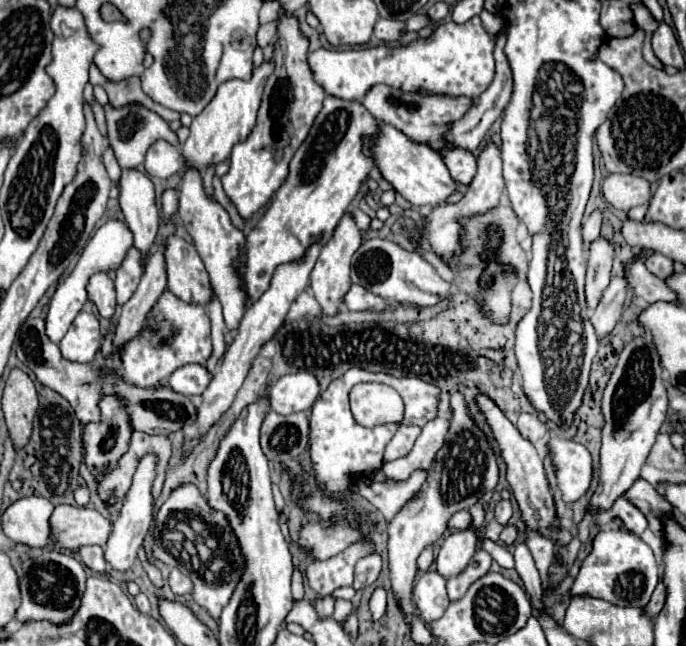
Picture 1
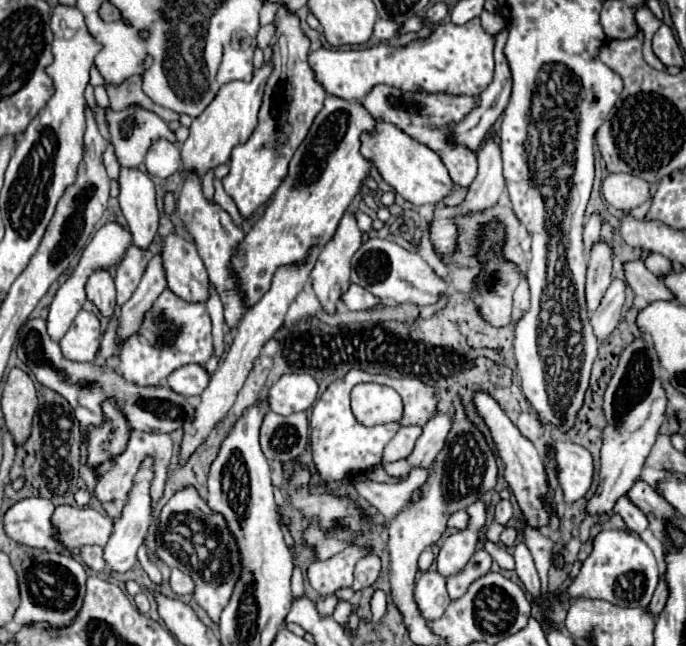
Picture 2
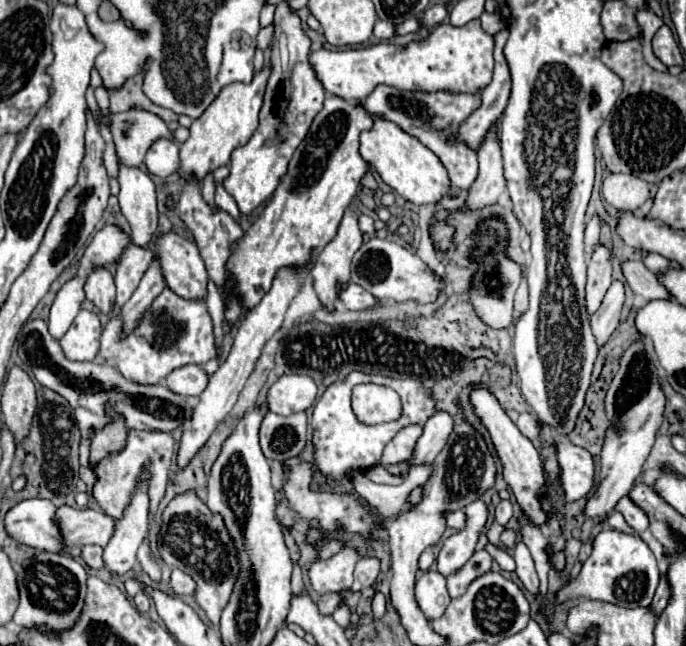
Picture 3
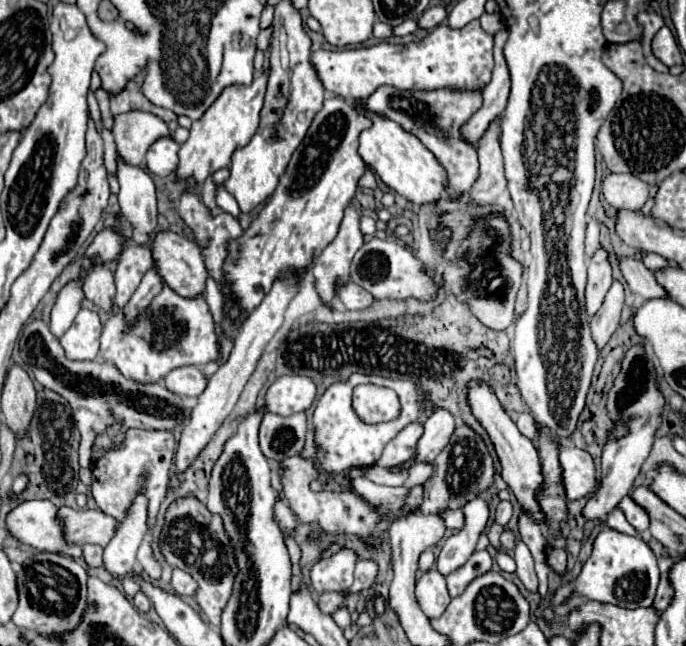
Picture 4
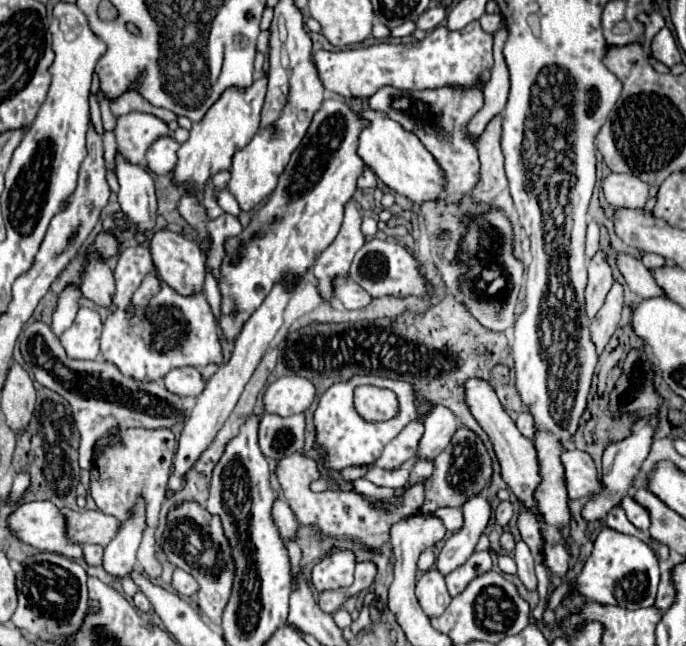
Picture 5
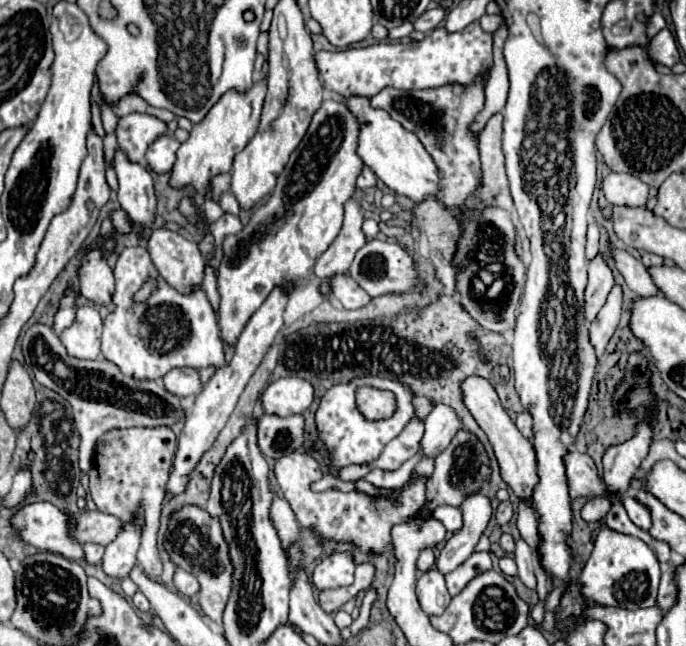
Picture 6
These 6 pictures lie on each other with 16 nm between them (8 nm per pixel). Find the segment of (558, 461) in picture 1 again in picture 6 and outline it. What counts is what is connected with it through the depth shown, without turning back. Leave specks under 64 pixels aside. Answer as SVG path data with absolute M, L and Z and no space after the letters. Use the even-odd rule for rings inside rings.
M570 450L568 456L564 456L564 462L566 462L566 476L572 498L606 496L606 482L598 476L596 464L588 454Z

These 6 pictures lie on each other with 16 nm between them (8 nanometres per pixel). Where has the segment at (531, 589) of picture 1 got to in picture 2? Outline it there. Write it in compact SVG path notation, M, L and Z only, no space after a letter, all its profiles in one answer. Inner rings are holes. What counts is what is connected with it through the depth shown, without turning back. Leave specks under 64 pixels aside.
M518 542L516 544L516 548L514 548L514 560L516 560L516 574L520 576L524 588L534 598L538 598L540 596L540 580L538 580L538 574L536 574L534 560L530 556L530 550L526 548L524 542Z

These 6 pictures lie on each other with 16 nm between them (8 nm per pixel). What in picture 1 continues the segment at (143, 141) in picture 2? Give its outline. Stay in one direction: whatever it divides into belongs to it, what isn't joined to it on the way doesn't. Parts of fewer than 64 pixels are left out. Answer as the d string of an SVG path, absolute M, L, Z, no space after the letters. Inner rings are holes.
M130 104L124 110L114 110L112 106L106 106L106 124L108 124L108 142L114 148L114 154L118 158L118 164L122 168L136 168L138 164L144 162L144 154L146 150L160 138L168 140L170 144L176 146L176 134L168 128L168 124L154 112L138 106L138 104Z

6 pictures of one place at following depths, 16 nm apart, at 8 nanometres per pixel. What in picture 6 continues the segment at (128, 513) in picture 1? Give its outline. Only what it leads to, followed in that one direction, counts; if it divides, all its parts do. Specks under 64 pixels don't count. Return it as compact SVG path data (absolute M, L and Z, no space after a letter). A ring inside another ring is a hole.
M140 516L132 524L124 524L124 532L106 546L104 558L102 558L102 570L114 578L122 580L130 574L132 566L136 564L136 552L140 546Z

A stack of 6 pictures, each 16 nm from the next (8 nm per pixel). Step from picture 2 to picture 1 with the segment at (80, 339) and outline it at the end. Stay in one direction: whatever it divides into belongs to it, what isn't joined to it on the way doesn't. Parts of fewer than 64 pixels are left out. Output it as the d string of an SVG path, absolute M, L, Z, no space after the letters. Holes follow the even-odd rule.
M80 312L66 336L60 340L60 350L66 360L92 362L100 348L100 322L92 312Z

